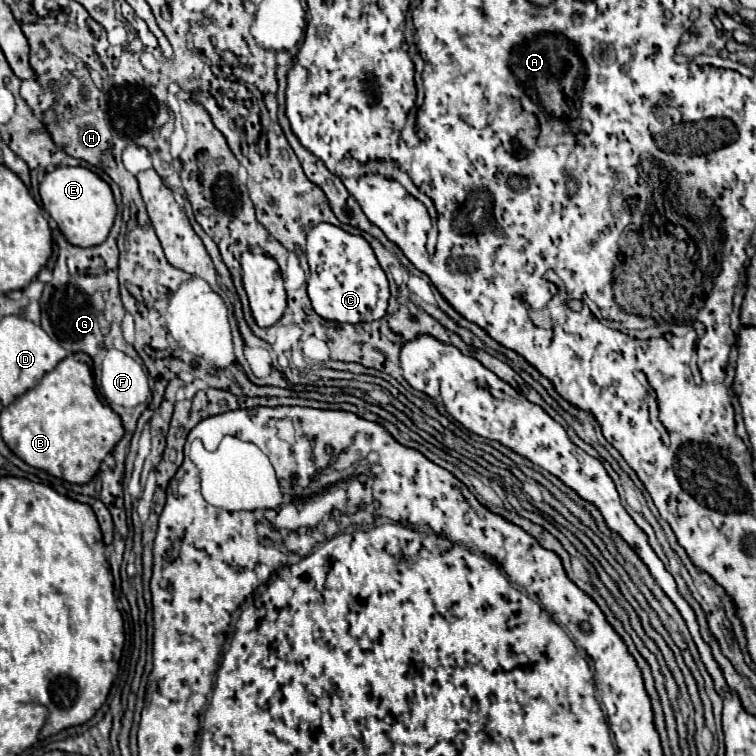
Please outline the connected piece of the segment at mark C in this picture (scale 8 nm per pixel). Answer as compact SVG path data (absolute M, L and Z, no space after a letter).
M322 222L312 228L306 239L306 258L309 266L307 294L316 314L336 322L372 322L384 316L390 288L384 270L380 268L370 244L340 226Z

